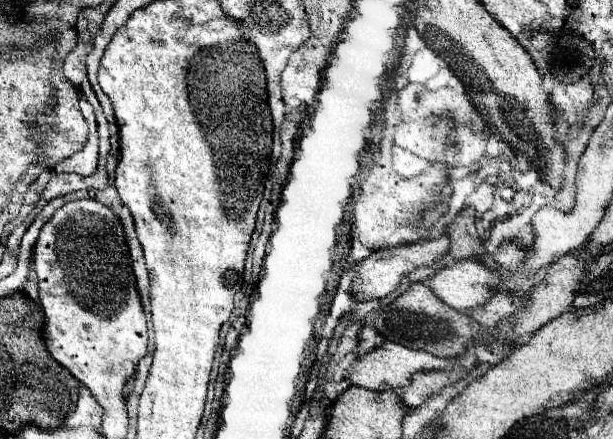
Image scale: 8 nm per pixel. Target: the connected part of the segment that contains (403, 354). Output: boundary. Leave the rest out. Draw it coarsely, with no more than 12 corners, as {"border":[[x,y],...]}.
{"border":[[393,342],[361,356],[347,380],[395,390],[417,372],[451,370],[423,350]]}

